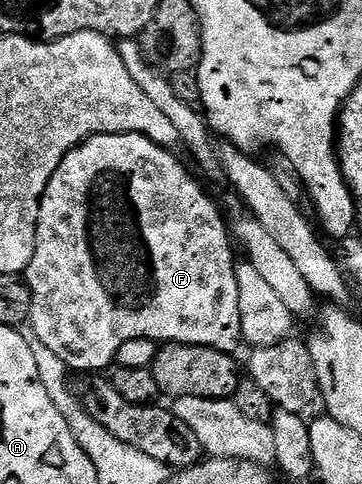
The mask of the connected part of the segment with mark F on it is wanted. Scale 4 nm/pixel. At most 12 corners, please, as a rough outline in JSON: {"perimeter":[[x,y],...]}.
{"perimeter":[[92,134],[23,275],[70,371],[243,346],[230,227],[172,149]]}

